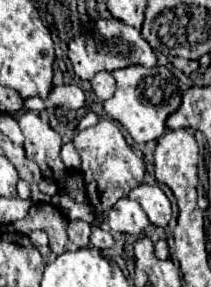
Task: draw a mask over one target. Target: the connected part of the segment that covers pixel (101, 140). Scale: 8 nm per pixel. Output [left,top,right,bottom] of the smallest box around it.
[74,119,146,221]

